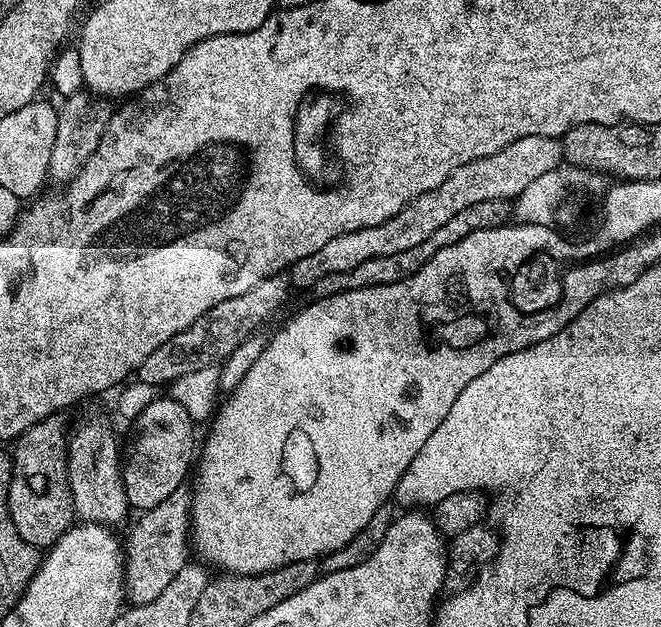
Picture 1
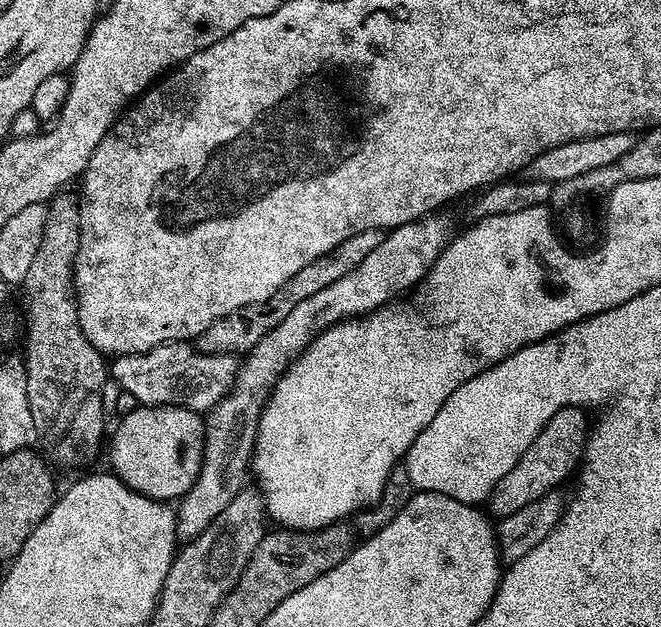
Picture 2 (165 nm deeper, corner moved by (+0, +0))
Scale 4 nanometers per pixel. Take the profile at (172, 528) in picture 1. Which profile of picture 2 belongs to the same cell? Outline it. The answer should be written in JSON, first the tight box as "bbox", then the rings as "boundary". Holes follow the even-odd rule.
{"bbox":[176,213,452,537],"boundary":[[[428,213],[391,229],[381,237],[378,246],[350,270],[350,274],[342,274],[342,278],[334,278],[330,286],[322,286],[322,290],[310,294],[310,298],[302,298],[302,302],[298,302],[298,306],[294,306],[294,310],[290,310],[290,314],[286,314],[286,318],[282,318],[282,322],[278,322],[278,326],[266,333],[239,361],[232,387],[203,417],[204,448],[200,472],[192,488],[179,501],[180,508],[176,512],[176,530],[181,537],[202,534],[232,498],[232,479],[246,468],[254,451],[264,402],[290,361],[299,356],[319,332],[324,332],[337,320],[381,308],[391,303],[396,294],[413,289],[427,276],[452,234],[447,218],[438,213]]]}

